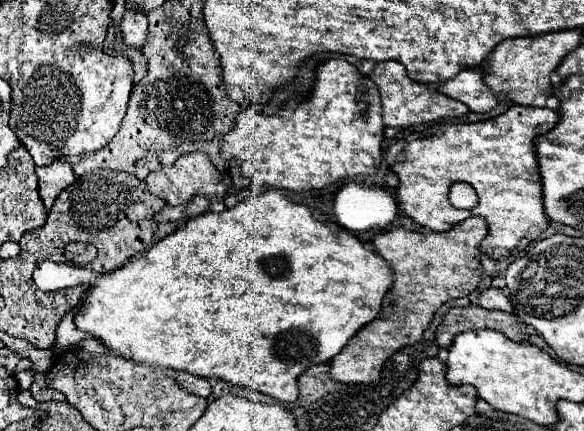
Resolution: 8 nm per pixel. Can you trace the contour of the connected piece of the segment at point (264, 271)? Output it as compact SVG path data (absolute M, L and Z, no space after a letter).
M271 189L265 191L263 195L255 199L245 199L233 209L225 209L223 213L205 213L199 217L189 219L183 227L179 227L175 233L163 237L157 241L145 255L135 257L129 265L123 265L111 273L99 275L91 269L83 269L77 265L67 265L67 263L53 263L53 261L43 261L37 265L33 279L39 289L61 289L61 287L75 287L81 283L89 283L91 291L85 295L81 303L81 313L75 317L75 325L81 331L91 333L93 337L101 339L113 353L123 355L127 359L133 359L137 363L147 363L153 367L165 367L165 369L175 369L175 371L185 371L191 375L199 377L217 377L223 381L229 381L233 385L247 387L254 391L261 391L277 401L283 403L295 403L299 397L297 389L297 377L307 371L313 365L319 363L329 363L347 343L349 339L367 323L371 323L379 311L385 293L393 285L393 269L389 267L387 261L383 261L373 249L367 249L361 239L357 239L353 233L345 233L339 225L333 225L329 215L323 213L323 221L317 221L313 217L313 209L301 203L293 203L287 199L281 191Z

